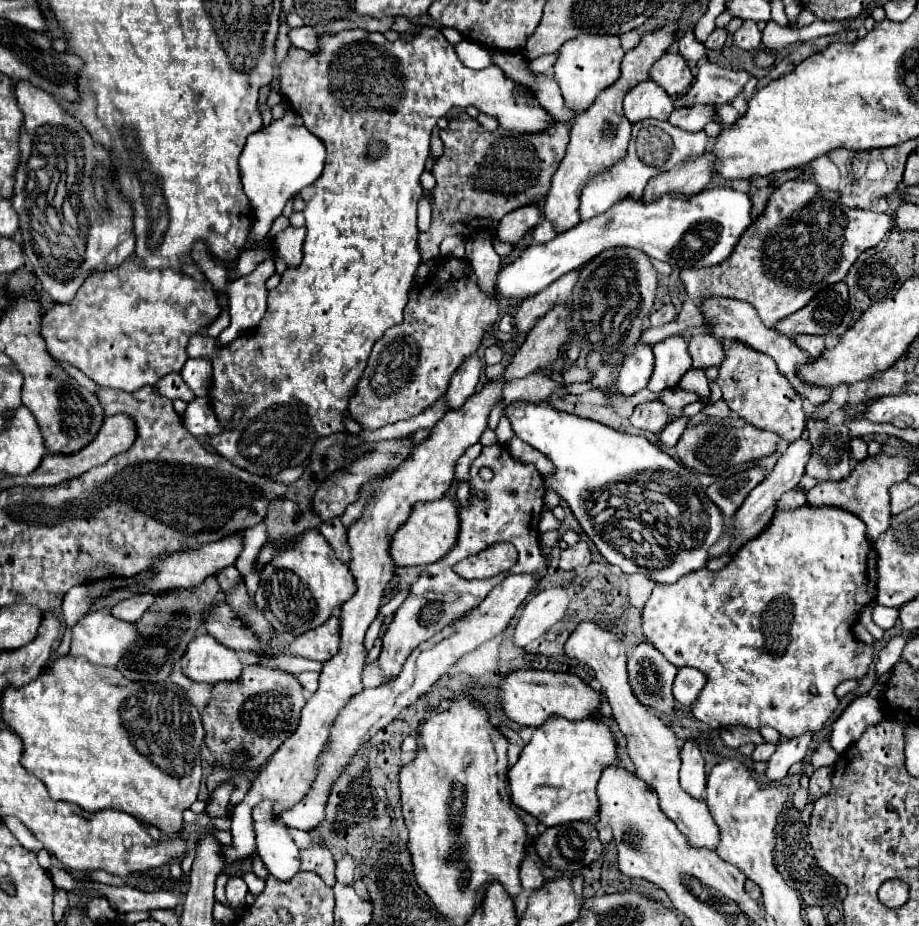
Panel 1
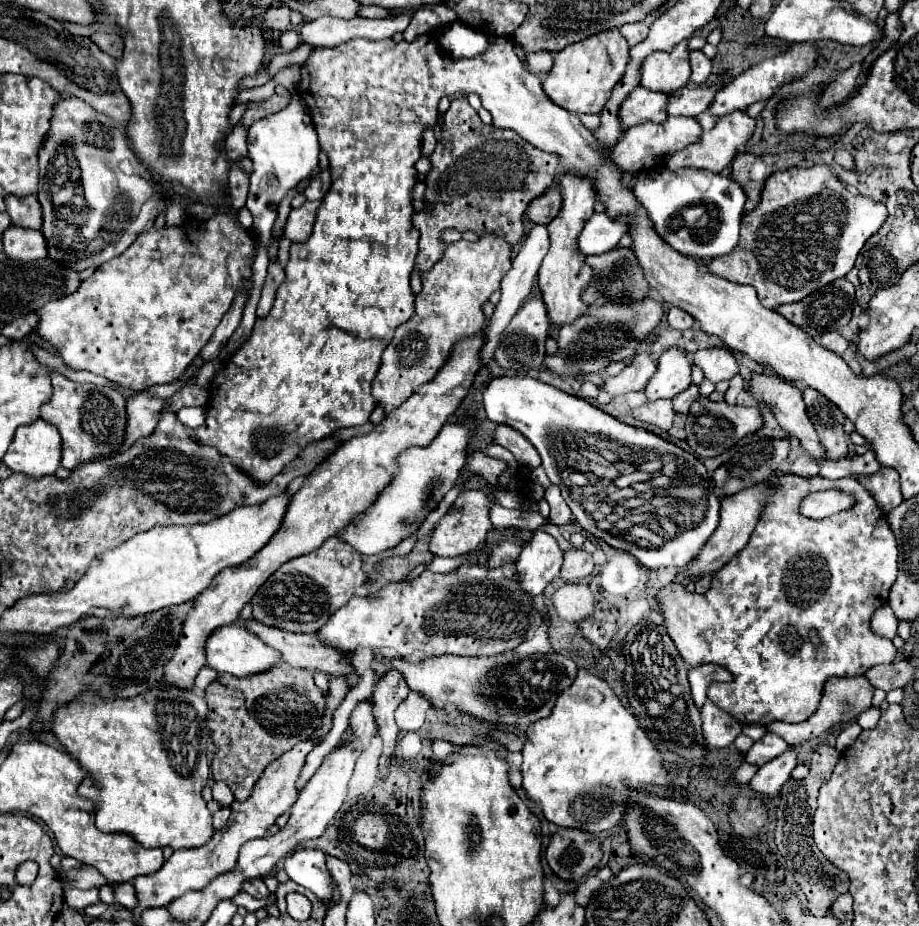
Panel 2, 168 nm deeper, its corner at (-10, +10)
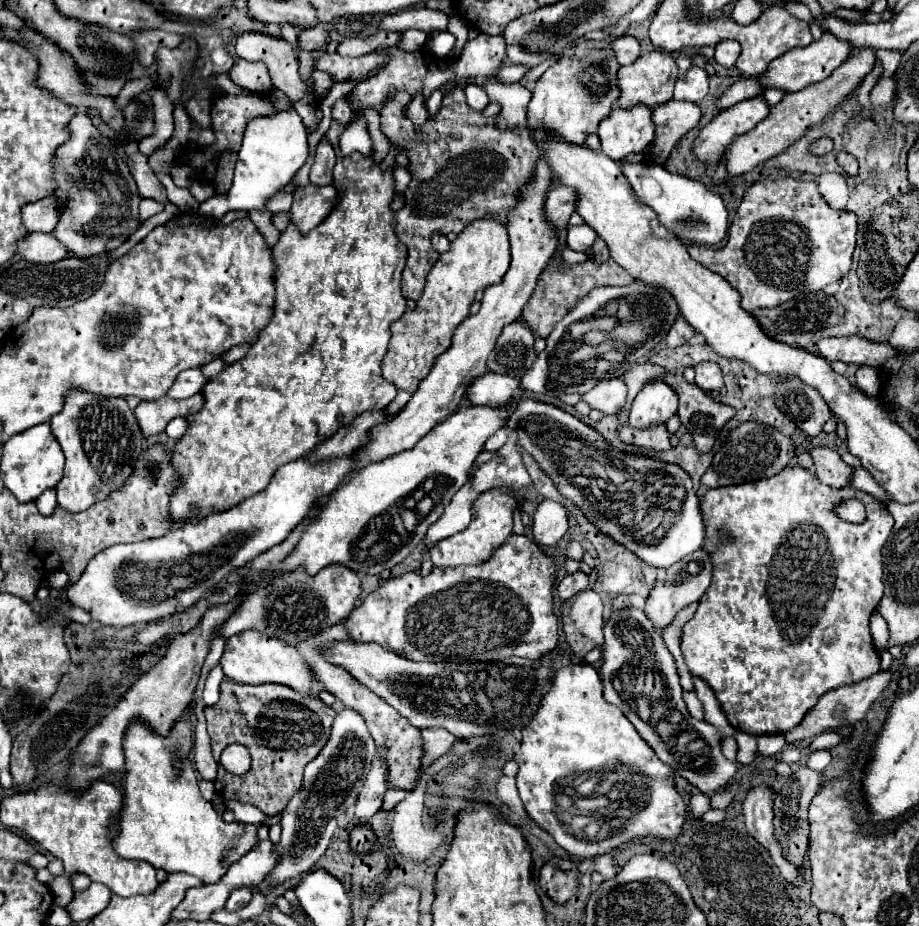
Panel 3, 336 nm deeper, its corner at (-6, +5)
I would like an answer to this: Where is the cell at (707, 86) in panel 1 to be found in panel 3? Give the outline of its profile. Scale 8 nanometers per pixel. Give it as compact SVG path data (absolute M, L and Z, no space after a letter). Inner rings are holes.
M670 100L668 104L660 104L660 108L652 110L652 122L656 126L656 136L650 148L652 162L664 164L674 148L674 144L698 124L700 108L692 102Z

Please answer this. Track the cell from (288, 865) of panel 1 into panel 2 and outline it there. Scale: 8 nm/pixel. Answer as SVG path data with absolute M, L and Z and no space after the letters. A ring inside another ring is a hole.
M294 847L282 861L282 869L292 881L310 889L318 899L330 901L330 873L324 865L324 851Z

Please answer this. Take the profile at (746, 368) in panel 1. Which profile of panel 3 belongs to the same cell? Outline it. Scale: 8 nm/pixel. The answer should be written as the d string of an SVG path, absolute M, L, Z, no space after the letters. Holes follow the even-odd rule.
M810 448L816 468L816 478L830 488L846 488L852 482L854 468L848 466L832 448Z

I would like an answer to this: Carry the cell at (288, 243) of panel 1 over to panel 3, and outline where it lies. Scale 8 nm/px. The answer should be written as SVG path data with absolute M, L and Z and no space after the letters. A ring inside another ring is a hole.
M308 184L294 192L292 202L292 222L300 228L300 232L310 232L320 220L324 220L332 208L338 204L338 192L334 184L314 186Z

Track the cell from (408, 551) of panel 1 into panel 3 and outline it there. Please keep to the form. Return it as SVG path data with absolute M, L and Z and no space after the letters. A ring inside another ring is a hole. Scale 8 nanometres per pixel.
M502 486L502 488L492 488L484 494L480 494L480 498L476 500L476 504L472 506L472 522L466 530L452 534L444 540L440 540L438 544L434 544L434 548L430 550L430 558L434 562L434 566L462 566L462 564L482 564L484 560L488 560L494 550L498 550L506 538L512 534L512 526L514 526L514 510L520 508L520 502L526 500L518 490Z

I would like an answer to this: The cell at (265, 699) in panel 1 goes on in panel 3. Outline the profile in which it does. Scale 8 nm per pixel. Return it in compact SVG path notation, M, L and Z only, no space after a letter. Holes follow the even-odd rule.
M232 680L220 684L220 700L212 708L204 710L208 736L212 742L212 754L220 760L220 754L226 746L238 742L250 750L252 766L248 774L234 776L226 768L218 768L214 780L216 792L224 800L240 800L262 808L266 796L264 814L276 816L282 812L296 788L300 788L304 766L314 760L330 736L330 726L336 712L326 706L320 698L300 696L292 688L280 684L262 684L248 686Z

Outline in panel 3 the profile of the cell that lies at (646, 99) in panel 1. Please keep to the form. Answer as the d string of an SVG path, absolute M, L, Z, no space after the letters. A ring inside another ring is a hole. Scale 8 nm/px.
M614 108L612 116L598 126L602 152L616 162L628 154L642 154L652 142L654 128L650 116L650 108L632 108L632 112Z

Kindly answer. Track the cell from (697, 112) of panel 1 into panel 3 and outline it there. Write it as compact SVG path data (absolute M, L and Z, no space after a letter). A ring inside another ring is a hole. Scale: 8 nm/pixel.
M824 34L820 40L814 40L812 44L804 46L804 48L794 48L786 54L782 54L780 58L776 58L772 62L772 66L768 66L766 74L762 76L762 84L766 88L784 88L786 92L796 92L806 88L808 84L820 82L824 78L828 78L832 74L834 68L838 68L852 52L852 44L846 40L840 40L832 34Z

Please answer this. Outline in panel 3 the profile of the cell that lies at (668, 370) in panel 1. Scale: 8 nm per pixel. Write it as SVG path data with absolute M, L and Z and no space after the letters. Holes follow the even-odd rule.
M650 382L634 398L628 426L632 428L652 428L656 424L666 424L668 418L676 414L678 396L664 382Z

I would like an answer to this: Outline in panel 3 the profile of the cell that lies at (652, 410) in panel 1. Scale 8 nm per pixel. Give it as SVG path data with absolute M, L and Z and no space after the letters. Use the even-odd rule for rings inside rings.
M624 426L618 432L618 438L624 444L636 444L640 448L650 450L670 450L670 434L666 428L646 428L640 432L632 432L632 428Z

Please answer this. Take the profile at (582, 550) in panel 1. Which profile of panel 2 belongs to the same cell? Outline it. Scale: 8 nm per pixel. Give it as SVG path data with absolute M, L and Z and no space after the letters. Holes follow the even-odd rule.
M568 549L564 553L564 565L560 571L560 577L564 581L582 581L594 571L594 561L592 555L586 553L584 549Z

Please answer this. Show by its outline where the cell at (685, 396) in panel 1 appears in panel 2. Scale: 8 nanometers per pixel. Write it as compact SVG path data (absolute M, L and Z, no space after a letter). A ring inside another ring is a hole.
M712 347L712 349L700 349L692 355L694 363L704 371L704 377L712 383L718 381L730 381L734 375L738 375L738 363L734 359L734 353L726 347Z

